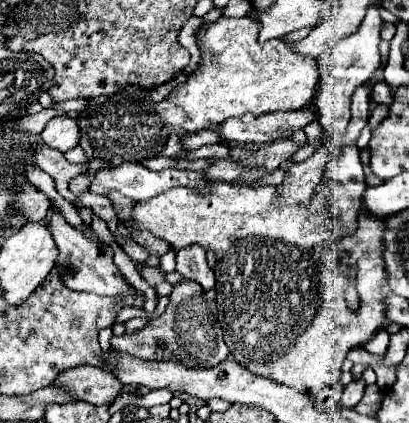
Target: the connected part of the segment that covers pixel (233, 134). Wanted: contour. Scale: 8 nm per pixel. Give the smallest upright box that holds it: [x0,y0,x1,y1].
[214,109,314,145]

